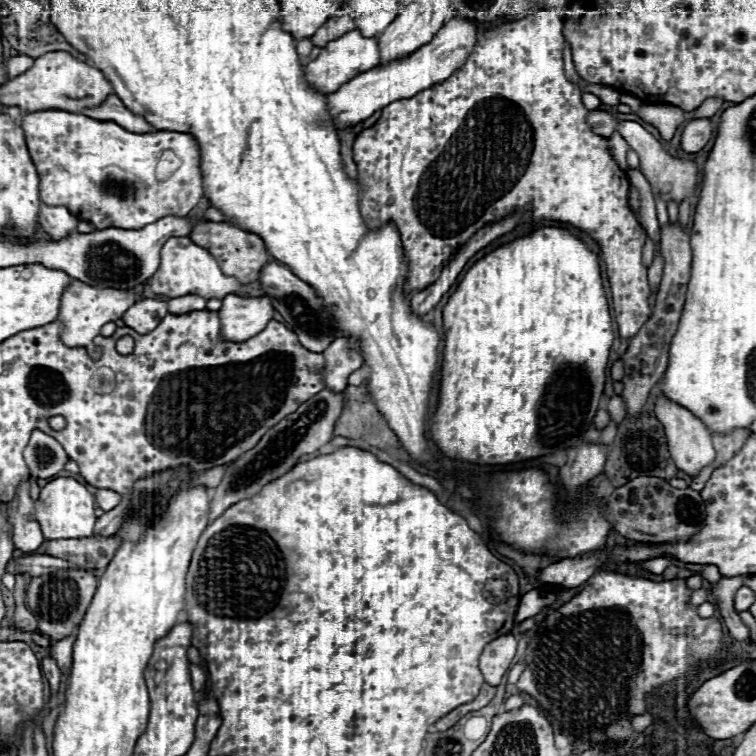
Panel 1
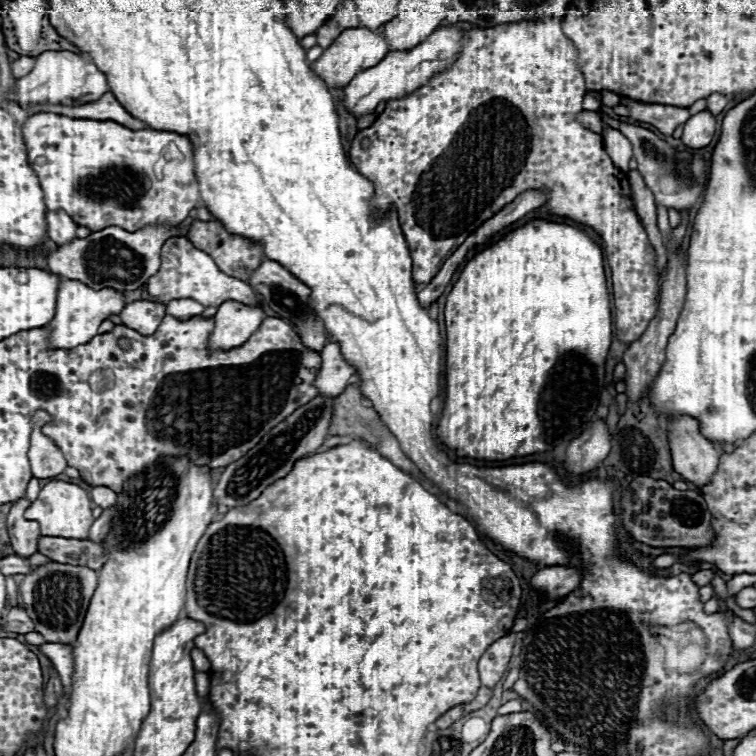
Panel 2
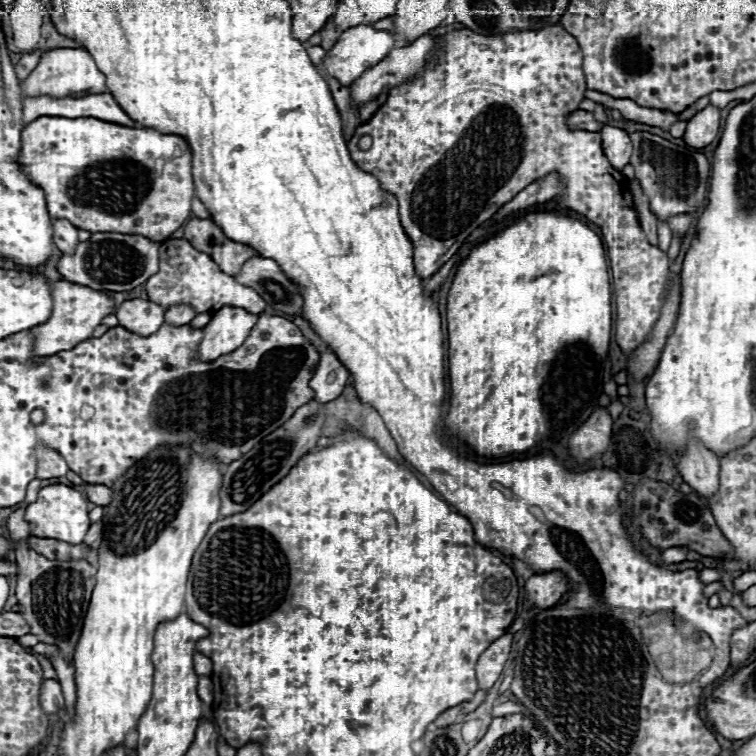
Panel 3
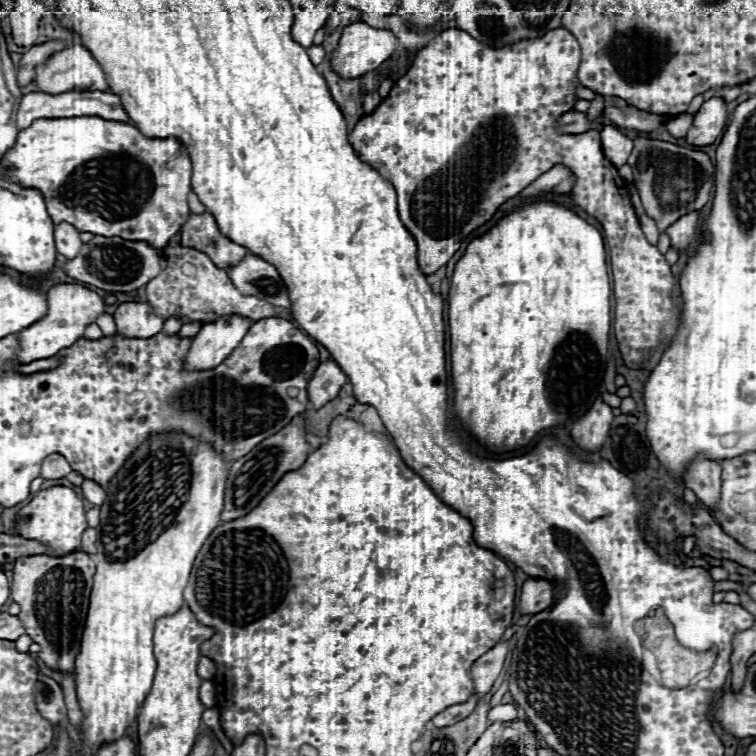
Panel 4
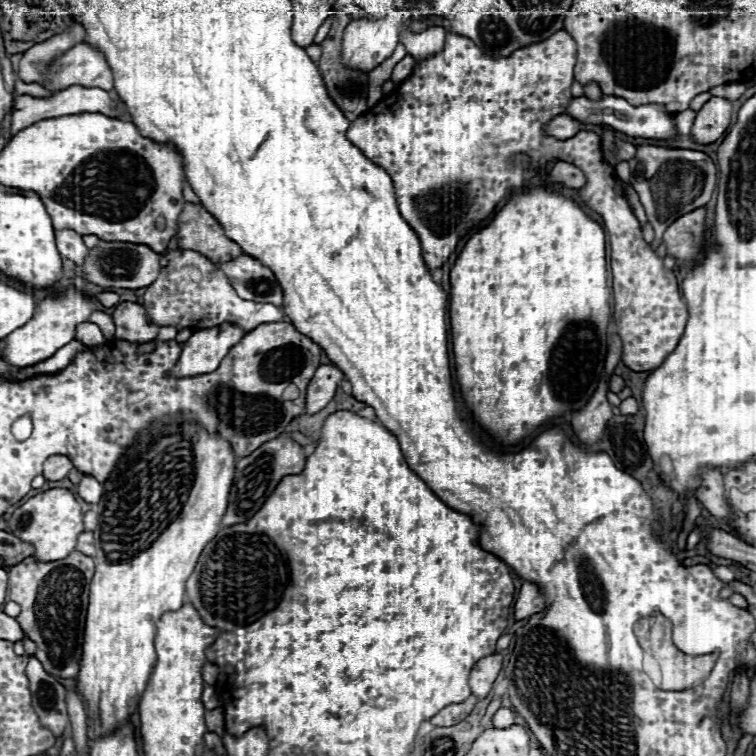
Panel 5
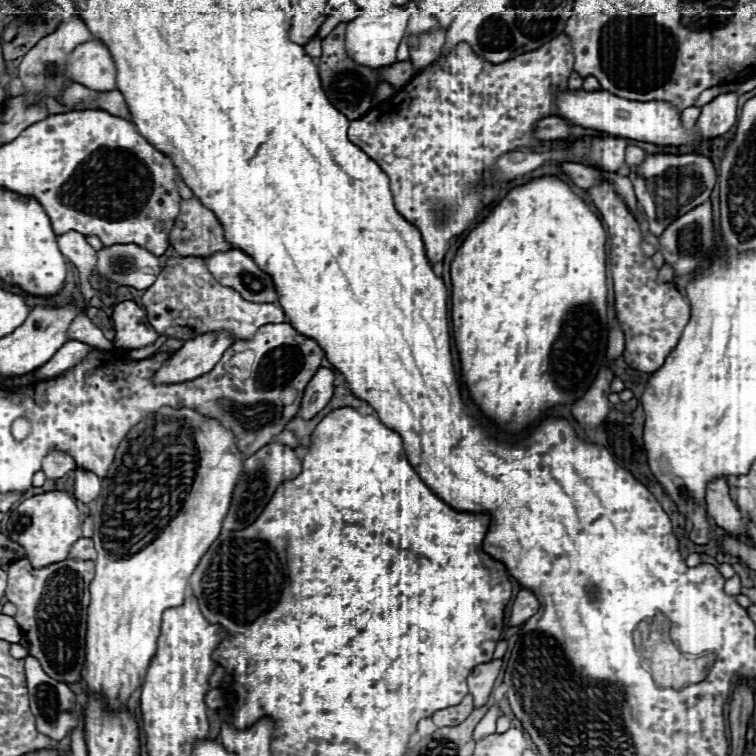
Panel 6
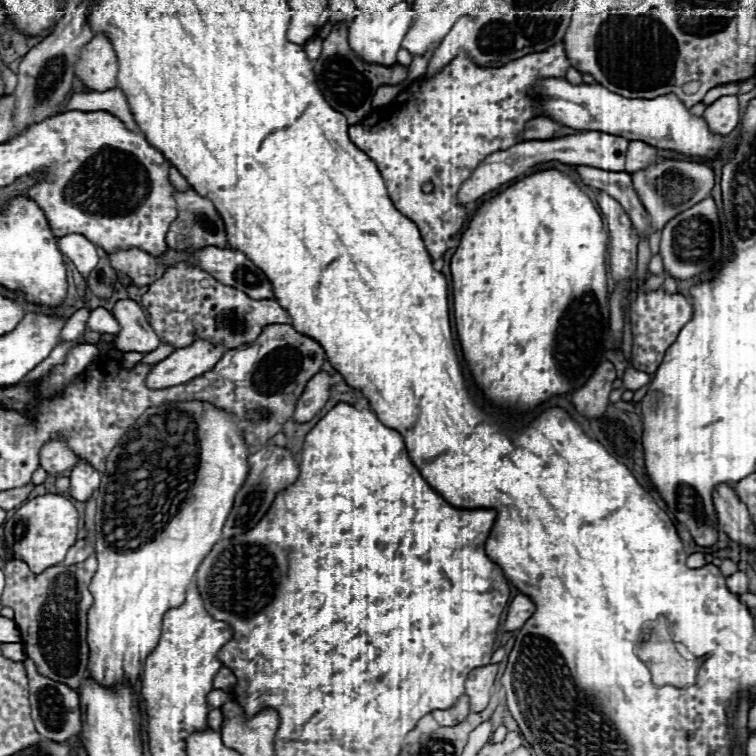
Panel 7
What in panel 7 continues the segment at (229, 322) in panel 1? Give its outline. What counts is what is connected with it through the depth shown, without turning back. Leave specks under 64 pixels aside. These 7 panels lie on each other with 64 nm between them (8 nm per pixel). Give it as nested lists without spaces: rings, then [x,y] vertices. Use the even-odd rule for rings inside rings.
[[[196,340],[186,348],[174,350],[168,358],[158,362],[146,376],[146,386],[162,390],[178,384],[186,384],[202,372],[208,372],[222,358],[224,348],[214,346],[206,340]]]

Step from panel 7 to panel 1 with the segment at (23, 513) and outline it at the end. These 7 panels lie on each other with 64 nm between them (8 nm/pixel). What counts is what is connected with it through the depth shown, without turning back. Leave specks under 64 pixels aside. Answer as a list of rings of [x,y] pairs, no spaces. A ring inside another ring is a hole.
[[[56,478],[42,488],[40,498],[34,502],[32,518],[40,522],[42,534],[46,540],[88,538],[92,536],[92,528],[96,522],[94,508],[96,508],[94,496],[86,490],[86,486],[82,486],[74,478]]]

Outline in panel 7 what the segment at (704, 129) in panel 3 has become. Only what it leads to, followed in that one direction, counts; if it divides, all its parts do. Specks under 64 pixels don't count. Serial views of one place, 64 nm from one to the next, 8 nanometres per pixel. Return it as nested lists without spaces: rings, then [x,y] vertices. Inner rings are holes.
[[[722,96],[706,108],[702,114],[708,128],[718,134],[730,134],[740,124],[740,106],[738,96]]]

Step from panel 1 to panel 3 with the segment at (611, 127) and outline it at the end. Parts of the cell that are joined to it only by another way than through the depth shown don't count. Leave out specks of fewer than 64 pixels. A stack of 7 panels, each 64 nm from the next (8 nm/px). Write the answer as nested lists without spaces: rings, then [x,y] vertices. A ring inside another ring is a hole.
[[[576,110],[568,114],[568,126],[572,130],[586,130],[586,132],[598,132],[602,128],[602,124],[596,122],[594,116],[586,110]]]

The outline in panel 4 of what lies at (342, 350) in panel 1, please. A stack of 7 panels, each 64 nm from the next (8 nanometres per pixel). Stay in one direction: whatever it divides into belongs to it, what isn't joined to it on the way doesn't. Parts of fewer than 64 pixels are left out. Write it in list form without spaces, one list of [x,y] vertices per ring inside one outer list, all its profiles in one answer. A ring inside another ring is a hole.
[[[334,360],[320,364],[314,372],[314,378],[308,384],[308,398],[312,410],[318,410],[326,406],[330,400],[334,400],[344,382],[348,382],[348,376],[338,368]]]

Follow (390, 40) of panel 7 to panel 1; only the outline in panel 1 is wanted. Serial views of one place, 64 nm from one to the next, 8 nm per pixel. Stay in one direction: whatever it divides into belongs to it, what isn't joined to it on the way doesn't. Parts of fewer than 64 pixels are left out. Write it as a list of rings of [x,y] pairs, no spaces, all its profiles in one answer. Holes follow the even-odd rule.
[[[350,30],[344,36],[340,36],[338,40],[332,40],[326,48],[322,48],[320,56],[316,60],[308,62],[304,72],[306,72],[306,80],[310,80],[310,84],[314,84],[314,88],[330,94],[330,92],[336,92],[342,84],[350,82],[360,72],[372,70],[378,64],[380,64],[378,38],[374,38],[374,36],[366,38],[366,36],[360,34],[360,30]]]

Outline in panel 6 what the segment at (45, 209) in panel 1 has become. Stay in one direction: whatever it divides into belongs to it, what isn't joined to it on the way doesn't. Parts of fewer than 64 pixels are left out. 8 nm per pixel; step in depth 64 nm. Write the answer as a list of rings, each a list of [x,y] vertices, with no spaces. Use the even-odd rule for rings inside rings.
[[[78,232],[60,234],[58,248],[78,268],[80,282],[88,284],[88,278],[92,276],[92,270],[96,264],[96,250],[86,242],[86,236],[82,236]]]

